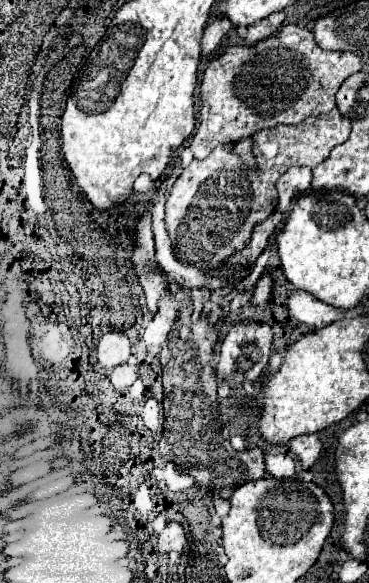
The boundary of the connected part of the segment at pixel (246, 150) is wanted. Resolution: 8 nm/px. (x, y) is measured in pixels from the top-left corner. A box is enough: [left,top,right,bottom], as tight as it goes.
[234,139,256,167]

